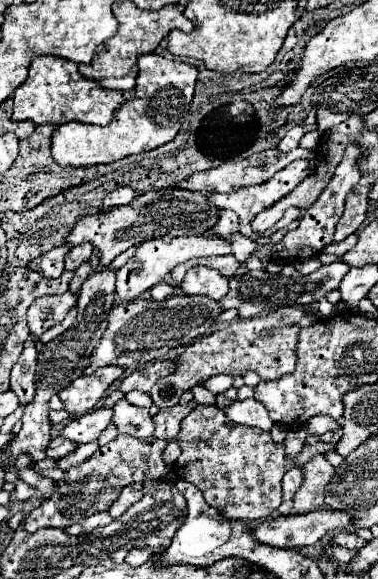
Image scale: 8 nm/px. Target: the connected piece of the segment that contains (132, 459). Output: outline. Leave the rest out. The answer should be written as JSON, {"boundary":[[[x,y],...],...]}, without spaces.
{"boundary":[[[119,434],[105,446],[99,446],[91,458],[83,464],[65,470],[63,480],[55,482],[55,488],[47,500],[43,500],[37,508],[33,508],[25,520],[23,528],[27,532],[35,532],[39,528],[67,528],[91,514],[105,512],[119,496],[119,492],[131,482],[145,480],[163,480],[163,476],[173,474],[173,468],[167,466],[161,458],[167,442],[159,438],[133,438],[127,434]]]}

